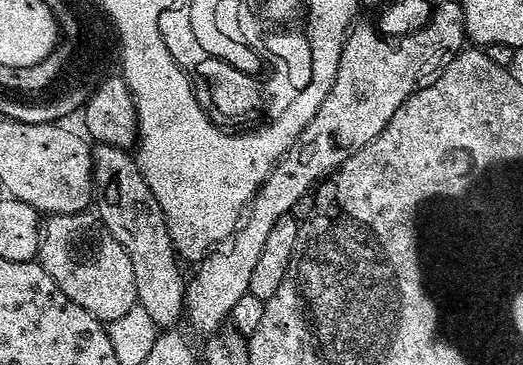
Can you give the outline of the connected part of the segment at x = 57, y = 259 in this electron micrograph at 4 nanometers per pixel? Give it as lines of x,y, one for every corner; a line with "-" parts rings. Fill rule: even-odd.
85,212
82,214
54,214
45,217
42,222
40,235
40,253
38,261
50,276
54,276
54,284
79,304
86,308
98,321
105,324
118,320
118,316
130,312
130,308
138,305
136,289
134,288
134,267
130,265
130,256
114,236
110,236
107,228
100,223
95,213

